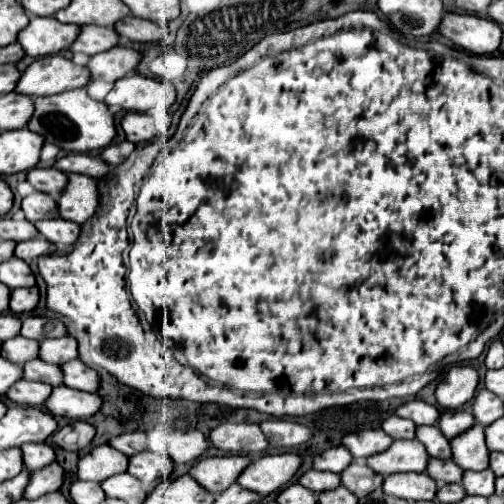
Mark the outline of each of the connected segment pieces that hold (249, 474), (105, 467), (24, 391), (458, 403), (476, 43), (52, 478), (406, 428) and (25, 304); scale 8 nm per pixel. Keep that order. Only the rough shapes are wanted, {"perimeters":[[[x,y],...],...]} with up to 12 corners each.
{"perimeters":[[[297,454],[259,456],[237,482],[261,496],[281,490]],[[107,444],[77,462],[79,480],[103,482],[127,470],[127,456]],[[27,382],[7,390],[7,398],[23,406],[41,406],[51,386]],[[449,366],[437,384],[441,408],[457,410],[479,384],[471,366]],[[445,12],[439,34],[473,54],[501,44],[499,24]],[[53,462],[31,472],[23,498],[59,490],[63,468]],[[389,416],[381,428],[391,438],[415,438],[415,424]],[[39,288],[11,290],[9,308],[31,312],[39,302]]]}

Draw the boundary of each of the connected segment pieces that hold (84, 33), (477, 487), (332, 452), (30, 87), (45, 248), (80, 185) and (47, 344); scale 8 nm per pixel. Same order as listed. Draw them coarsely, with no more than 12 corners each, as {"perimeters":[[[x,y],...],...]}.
{"perimeters":[[[81,26],[71,52],[93,56],[117,46],[113,28]],[[467,470],[461,480],[467,494],[491,496],[495,474]],[[343,446],[323,450],[313,468],[341,472],[353,460]],[[63,56],[35,60],[15,92],[53,96],[85,86],[89,72]],[[45,238],[19,242],[15,256],[31,262],[51,254],[53,246]],[[67,174],[59,216],[83,224],[99,194],[95,180]],[[73,336],[47,338],[39,358],[61,364],[77,358]]]}

